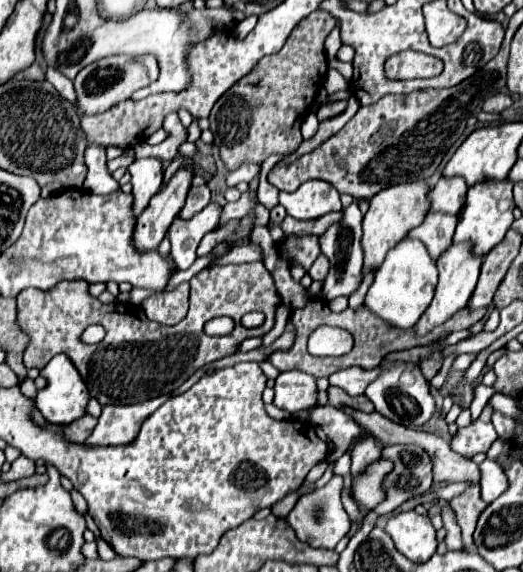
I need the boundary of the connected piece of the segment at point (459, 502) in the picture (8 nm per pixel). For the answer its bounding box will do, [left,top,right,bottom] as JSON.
[451,487,487,551]

